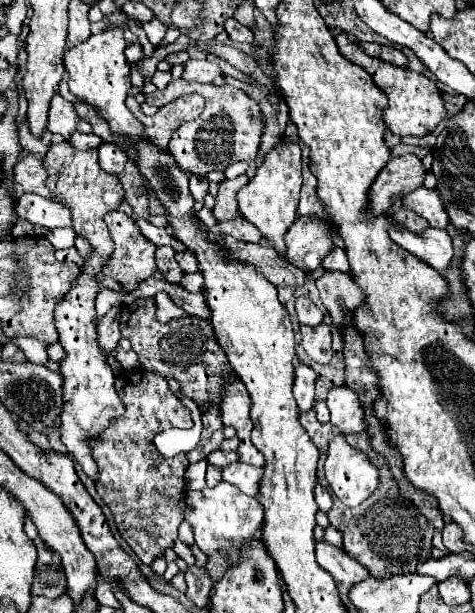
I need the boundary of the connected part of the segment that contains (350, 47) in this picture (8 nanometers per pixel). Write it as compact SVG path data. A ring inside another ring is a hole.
M337 34L335 42L341 50L341 54L351 60L353 64L365 68L371 76L373 82L387 94L389 98L389 106L383 110L383 120L385 126L399 134L399 136L423 136L427 132L431 132L445 116L445 106L443 106L443 98L439 88L435 86L435 82L431 82L427 76L421 76L409 68L397 68L395 64L385 64L373 56L365 56L365 52L361 52L361 46L353 40L349 40L349 36L345 34Z

